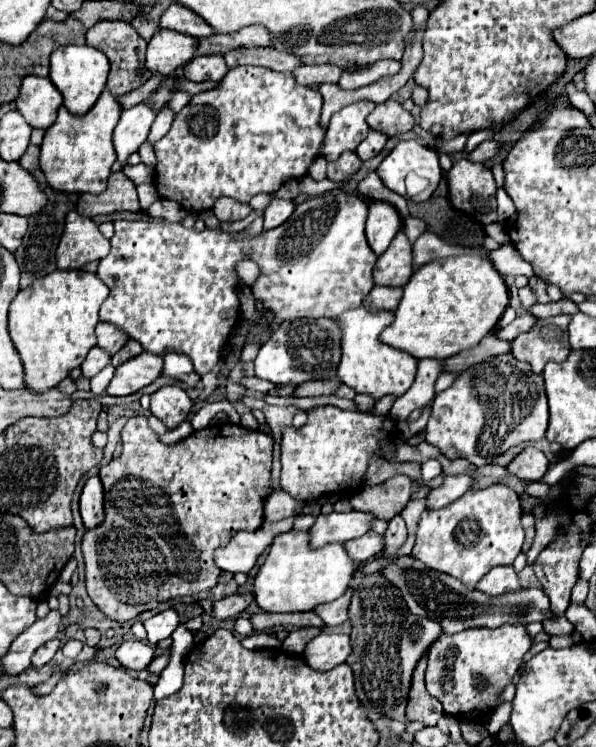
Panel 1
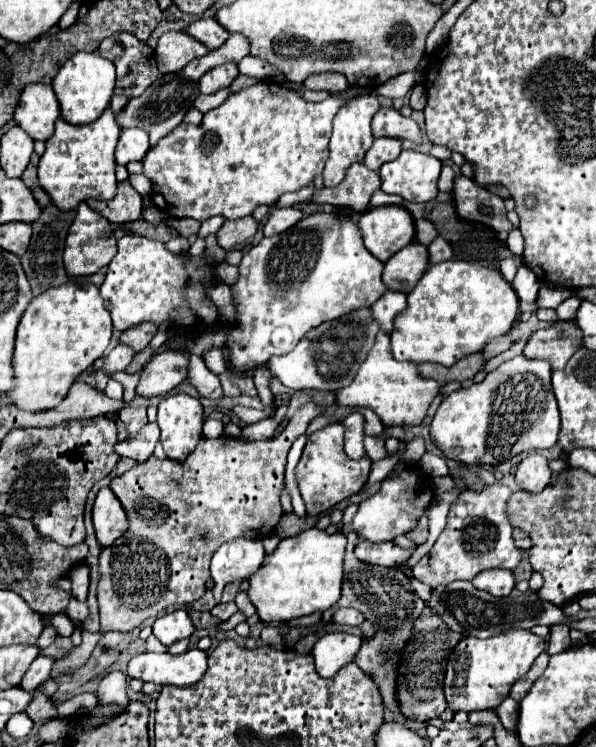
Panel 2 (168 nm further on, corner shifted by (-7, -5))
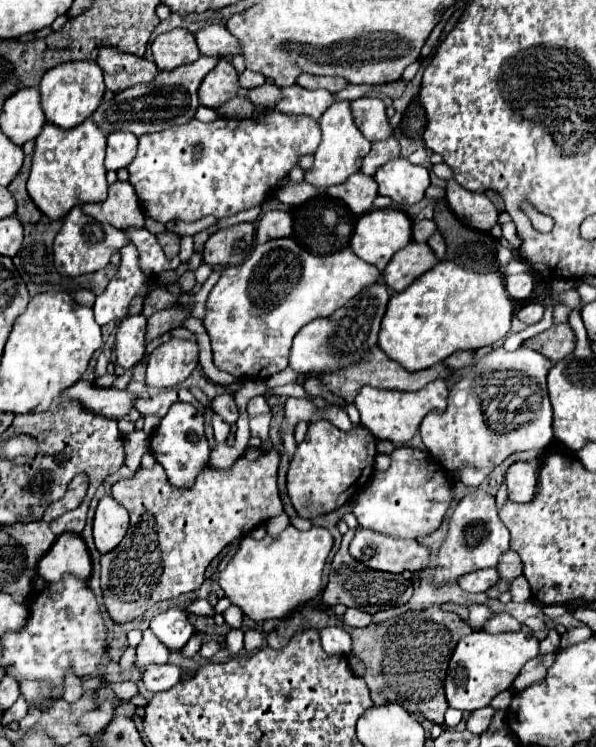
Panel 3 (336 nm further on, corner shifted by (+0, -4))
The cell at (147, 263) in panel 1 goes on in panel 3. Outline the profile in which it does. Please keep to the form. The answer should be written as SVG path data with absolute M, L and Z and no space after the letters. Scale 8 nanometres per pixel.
M133 242L121 248L121 264L117 266L115 276L107 284L105 292L101 292L93 304L95 322L99 326L115 320L123 320L129 316L129 306L135 296L149 284L149 276L139 266L139 252Z

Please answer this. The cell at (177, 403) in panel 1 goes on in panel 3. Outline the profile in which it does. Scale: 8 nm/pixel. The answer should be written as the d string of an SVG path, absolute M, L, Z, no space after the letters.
M185 402L171 404L169 412L161 418L157 430L151 434L151 452L155 460L165 468L167 478L175 486L191 486L193 478L197 478L199 470L209 464L209 442L203 432L203 414Z

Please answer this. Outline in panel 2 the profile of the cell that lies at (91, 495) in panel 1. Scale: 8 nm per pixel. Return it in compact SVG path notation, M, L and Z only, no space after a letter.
M108 487L100 489L100 493L94 501L92 517L94 517L96 537L102 547L112 545L118 537L122 537L128 531L126 511L124 511L122 503L118 501L118 497Z

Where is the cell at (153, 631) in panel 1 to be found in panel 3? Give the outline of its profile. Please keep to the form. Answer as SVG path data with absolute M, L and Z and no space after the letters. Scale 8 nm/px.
M169 608L151 618L149 630L169 648L179 650L187 644L195 628L187 620L187 612L181 608Z

